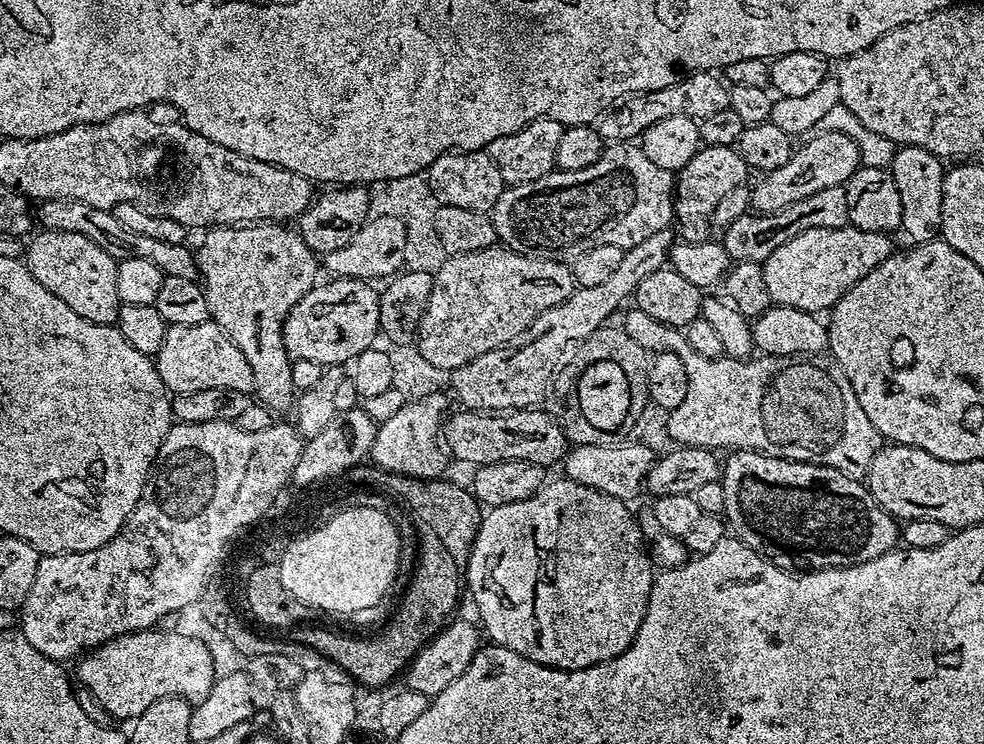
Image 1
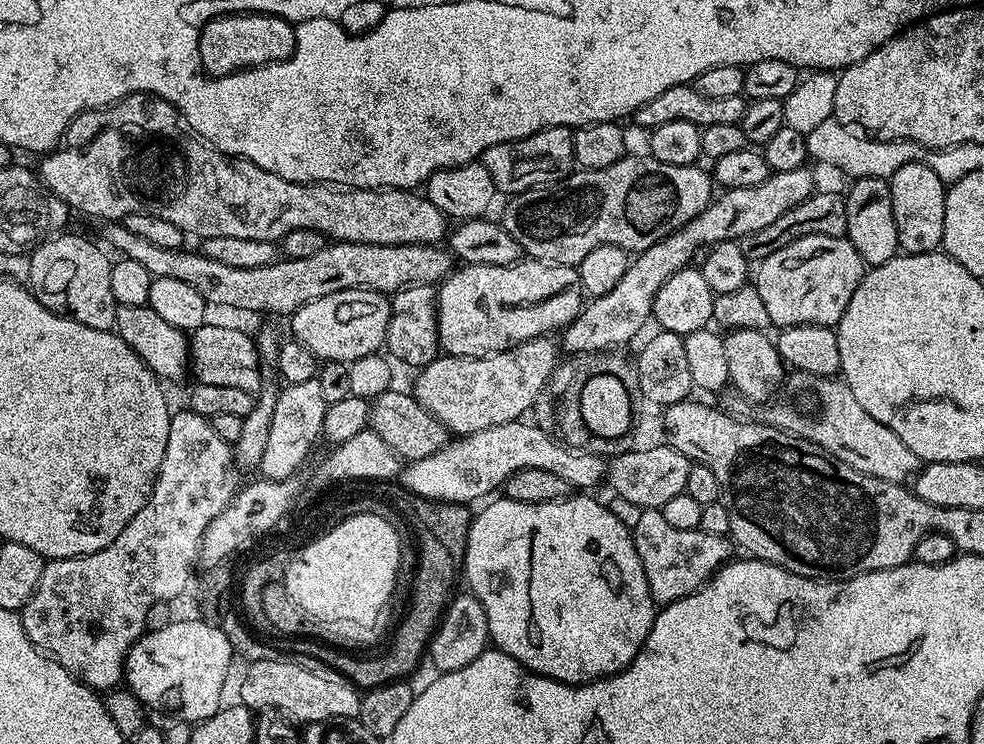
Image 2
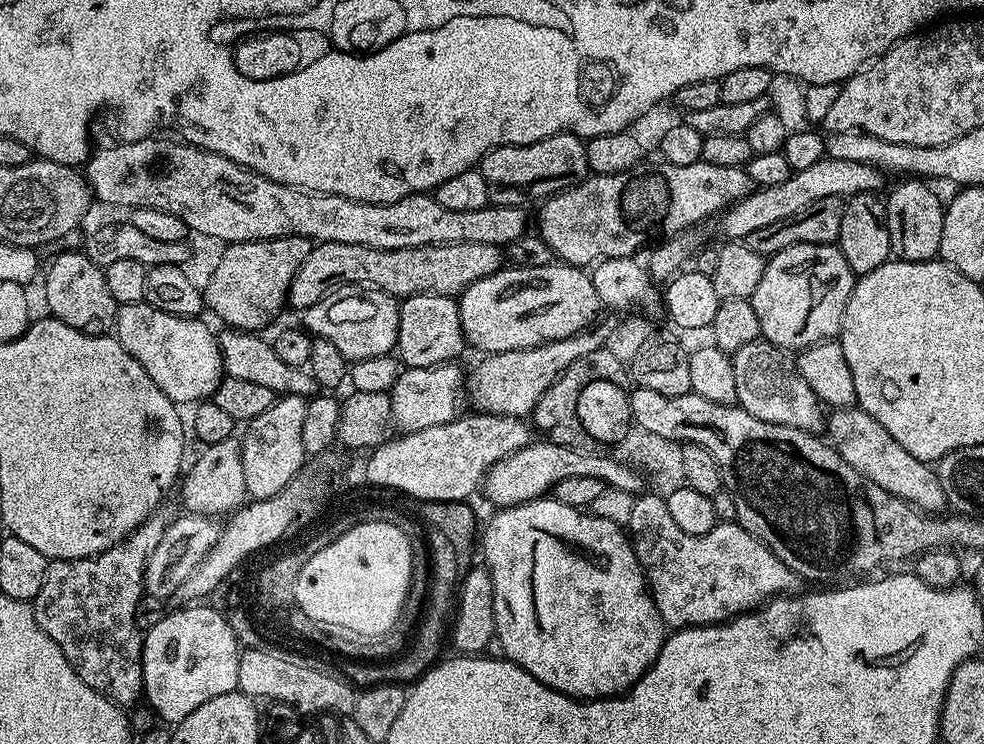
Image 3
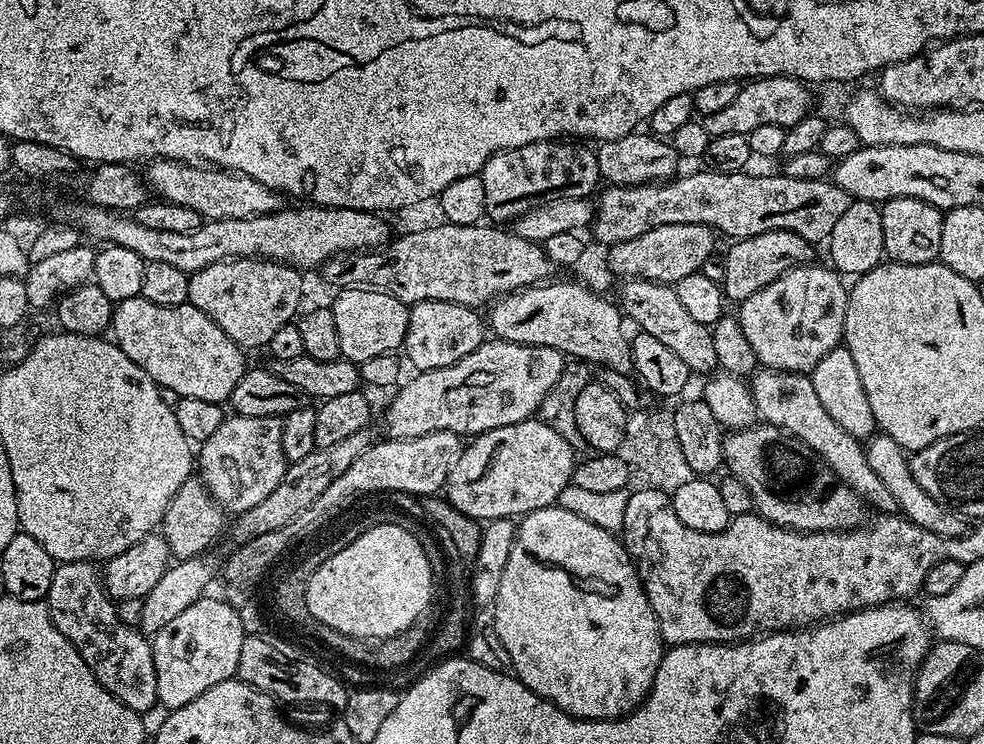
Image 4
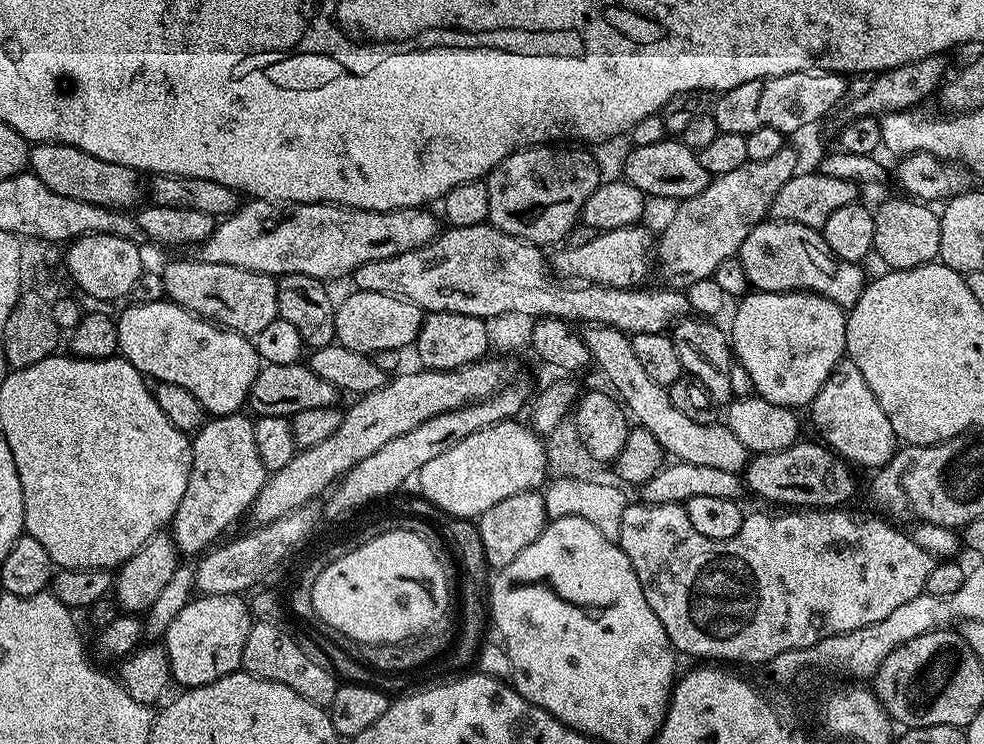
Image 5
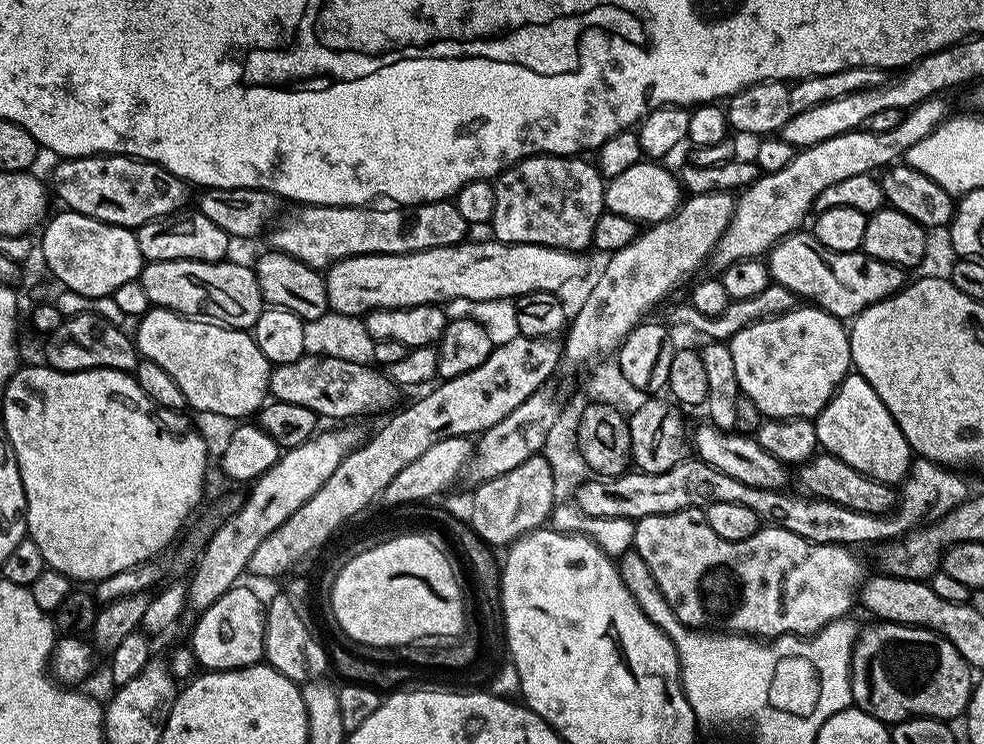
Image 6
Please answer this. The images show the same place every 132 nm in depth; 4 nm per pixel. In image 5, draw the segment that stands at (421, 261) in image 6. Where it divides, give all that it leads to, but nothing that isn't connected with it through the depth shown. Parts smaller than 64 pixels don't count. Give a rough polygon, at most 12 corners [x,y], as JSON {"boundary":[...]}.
{"boundary":[[644,226],[564,246],[550,264],[561,277],[635,288],[654,264]]}

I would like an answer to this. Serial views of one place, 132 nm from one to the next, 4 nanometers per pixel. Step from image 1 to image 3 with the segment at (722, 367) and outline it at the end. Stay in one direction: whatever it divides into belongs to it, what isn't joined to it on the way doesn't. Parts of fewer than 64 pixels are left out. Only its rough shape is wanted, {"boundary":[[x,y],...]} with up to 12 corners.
{"boundary":[[859,406],[826,436],[847,464],[925,514],[948,508],[935,467]]}

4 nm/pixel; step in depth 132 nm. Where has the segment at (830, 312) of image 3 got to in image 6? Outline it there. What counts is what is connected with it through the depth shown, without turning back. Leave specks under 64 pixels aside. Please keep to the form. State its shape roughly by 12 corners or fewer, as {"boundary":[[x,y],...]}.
{"boundary":[[797,306],[727,341],[761,417],[815,418],[849,375],[848,328]]}

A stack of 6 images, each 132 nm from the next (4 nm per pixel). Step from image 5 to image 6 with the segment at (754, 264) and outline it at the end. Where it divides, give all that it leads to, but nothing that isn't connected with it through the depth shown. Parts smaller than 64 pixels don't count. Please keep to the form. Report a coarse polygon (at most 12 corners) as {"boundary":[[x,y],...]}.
{"boundary":[[811,231],[766,254],[771,283],[841,322],[890,298],[905,269]]}

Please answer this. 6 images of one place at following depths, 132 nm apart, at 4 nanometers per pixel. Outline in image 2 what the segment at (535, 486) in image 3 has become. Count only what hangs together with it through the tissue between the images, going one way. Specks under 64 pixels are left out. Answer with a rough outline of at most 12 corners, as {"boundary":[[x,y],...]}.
{"boundary":[[664,443],[606,464],[619,499],[659,510],[693,461]]}

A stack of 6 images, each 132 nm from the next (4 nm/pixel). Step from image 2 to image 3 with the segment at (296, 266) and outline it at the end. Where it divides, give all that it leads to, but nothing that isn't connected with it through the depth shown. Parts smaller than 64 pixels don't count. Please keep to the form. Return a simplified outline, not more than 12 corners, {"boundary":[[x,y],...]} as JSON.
{"boundary":[[317,243],[287,303],[345,286],[459,297],[499,272],[495,244]]}

